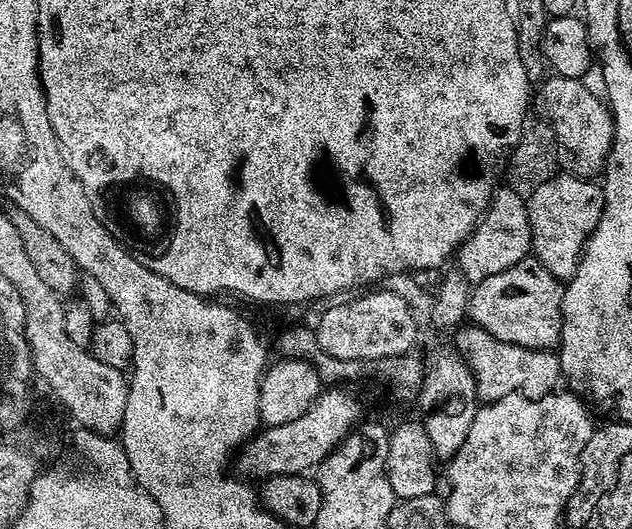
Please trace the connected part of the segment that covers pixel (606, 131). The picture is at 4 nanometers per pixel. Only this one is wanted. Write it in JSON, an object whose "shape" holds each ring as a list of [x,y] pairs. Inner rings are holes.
{"shape":[[[555,74],[549,75],[549,80],[545,82],[544,89],[540,96],[544,99],[544,108],[548,111],[548,120],[552,123],[552,132],[556,135],[554,140],[554,156],[565,173],[572,176],[580,176],[584,180],[592,180],[603,173],[607,163],[608,154],[612,151],[612,136],[616,133],[616,125],[612,122],[612,113],[605,101],[599,96],[590,94],[586,90],[583,79],[575,80]]]}

